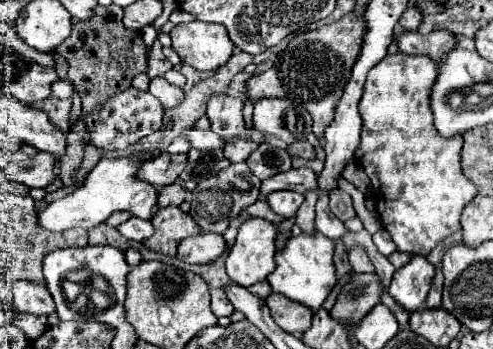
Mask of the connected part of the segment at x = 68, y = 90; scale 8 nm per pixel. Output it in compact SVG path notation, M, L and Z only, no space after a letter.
M58 80L54 86L52 86L52 94L56 98L70 98L74 94L74 86L68 82L68 80Z

